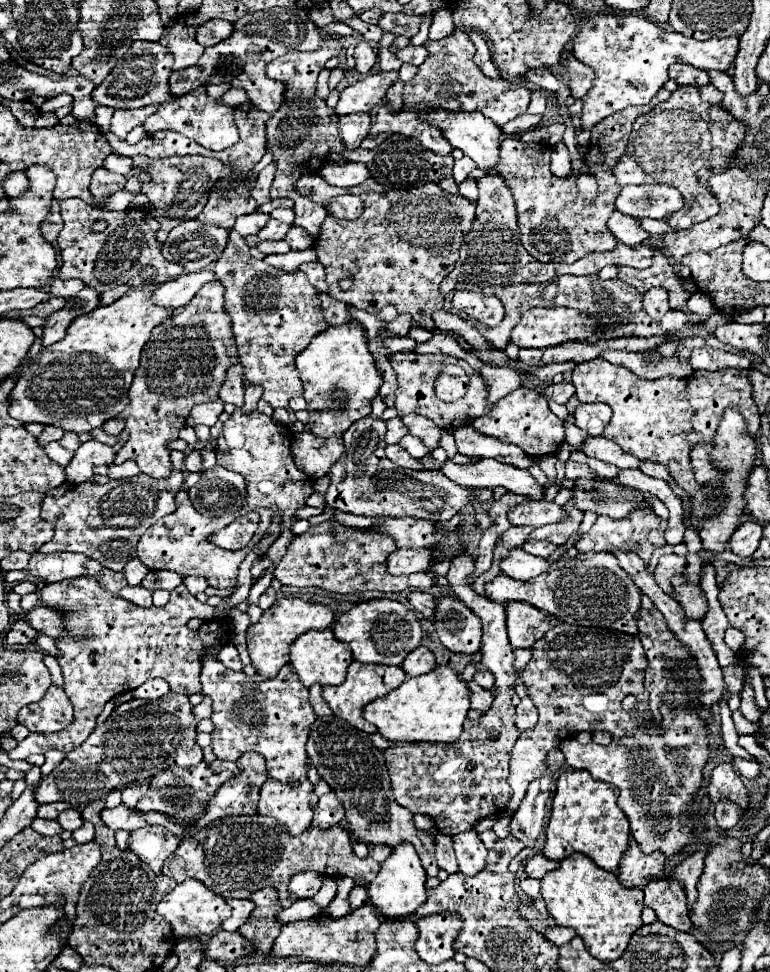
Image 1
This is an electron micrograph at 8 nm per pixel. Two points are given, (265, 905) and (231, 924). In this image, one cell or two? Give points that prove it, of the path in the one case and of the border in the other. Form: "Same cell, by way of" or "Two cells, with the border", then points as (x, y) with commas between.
Two cells, with the border (238, 931), (238, 928), (245, 924), (246, 920), (249, 920), (255, 908), (255, 904), (251, 903), (250, 899)

